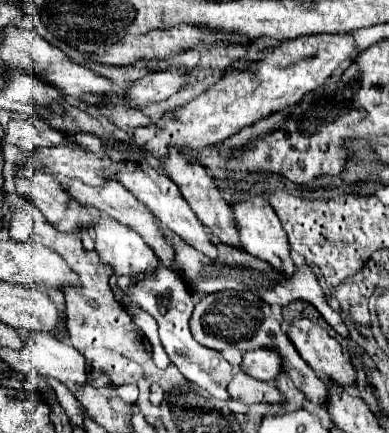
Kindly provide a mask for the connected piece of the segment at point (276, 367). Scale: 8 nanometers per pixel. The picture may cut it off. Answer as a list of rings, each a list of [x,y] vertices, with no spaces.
[[[260,348],[260,350],[252,350],[252,352],[244,352],[240,370],[256,380],[270,382],[282,372],[282,362],[280,362],[278,354],[274,354],[272,350]]]

